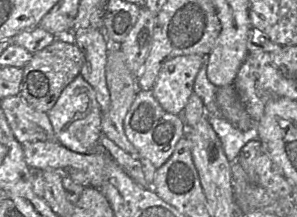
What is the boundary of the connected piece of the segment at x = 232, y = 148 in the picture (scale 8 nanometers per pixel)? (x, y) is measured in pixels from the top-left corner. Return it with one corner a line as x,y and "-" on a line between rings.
208,115
208,121
220,136
226,157
231,163
237,161
240,150
246,143
258,139
256,125
248,130
239,130
221,115

